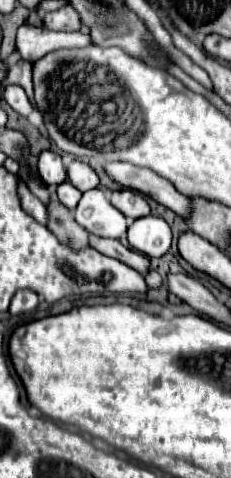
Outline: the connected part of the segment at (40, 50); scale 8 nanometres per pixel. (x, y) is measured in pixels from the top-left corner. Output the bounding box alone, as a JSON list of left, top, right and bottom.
[16,26,91,62]

